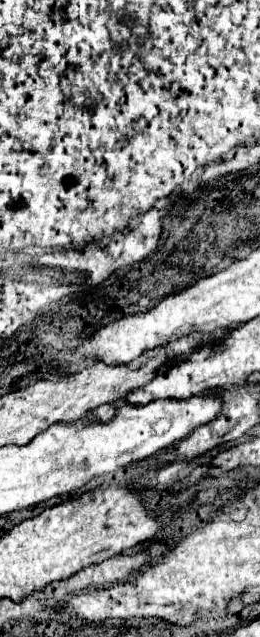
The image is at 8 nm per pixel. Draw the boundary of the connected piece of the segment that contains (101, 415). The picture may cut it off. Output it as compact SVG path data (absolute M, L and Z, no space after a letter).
M100 405L100 407L90 411L88 419L92 419L92 421L110 421L110 417L114 417L114 413L116 413L114 405Z

